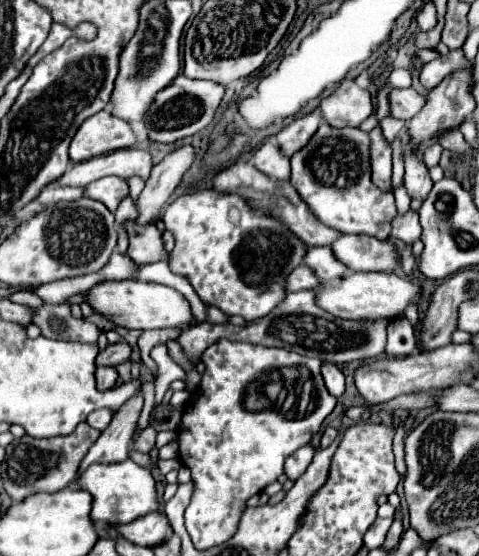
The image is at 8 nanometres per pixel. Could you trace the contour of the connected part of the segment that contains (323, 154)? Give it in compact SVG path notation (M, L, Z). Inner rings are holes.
M320 124L310 142L292 156L290 184L302 194L302 200L310 210L330 228L346 234L368 234L376 238L388 238L390 222L396 216L396 204L392 192L382 192L370 178L370 136L360 128L334 130ZM320 180L334 180L334 186L326 186Z

